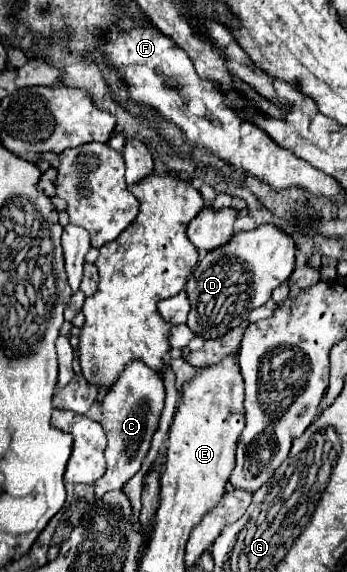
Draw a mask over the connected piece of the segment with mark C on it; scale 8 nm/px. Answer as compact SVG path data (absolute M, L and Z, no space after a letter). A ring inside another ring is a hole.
M131 362L129 368L121 372L121 378L107 390L101 400L101 426L107 436L107 470L95 482L95 494L101 498L105 492L121 490L141 468L143 458L151 448L151 438L159 428L159 416L163 412L165 386L161 374L149 370L143 362Z

